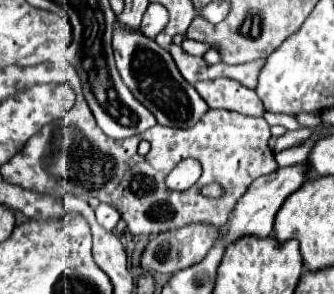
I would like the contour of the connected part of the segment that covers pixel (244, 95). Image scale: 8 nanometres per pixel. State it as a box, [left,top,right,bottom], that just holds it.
[193,77,263,117]

